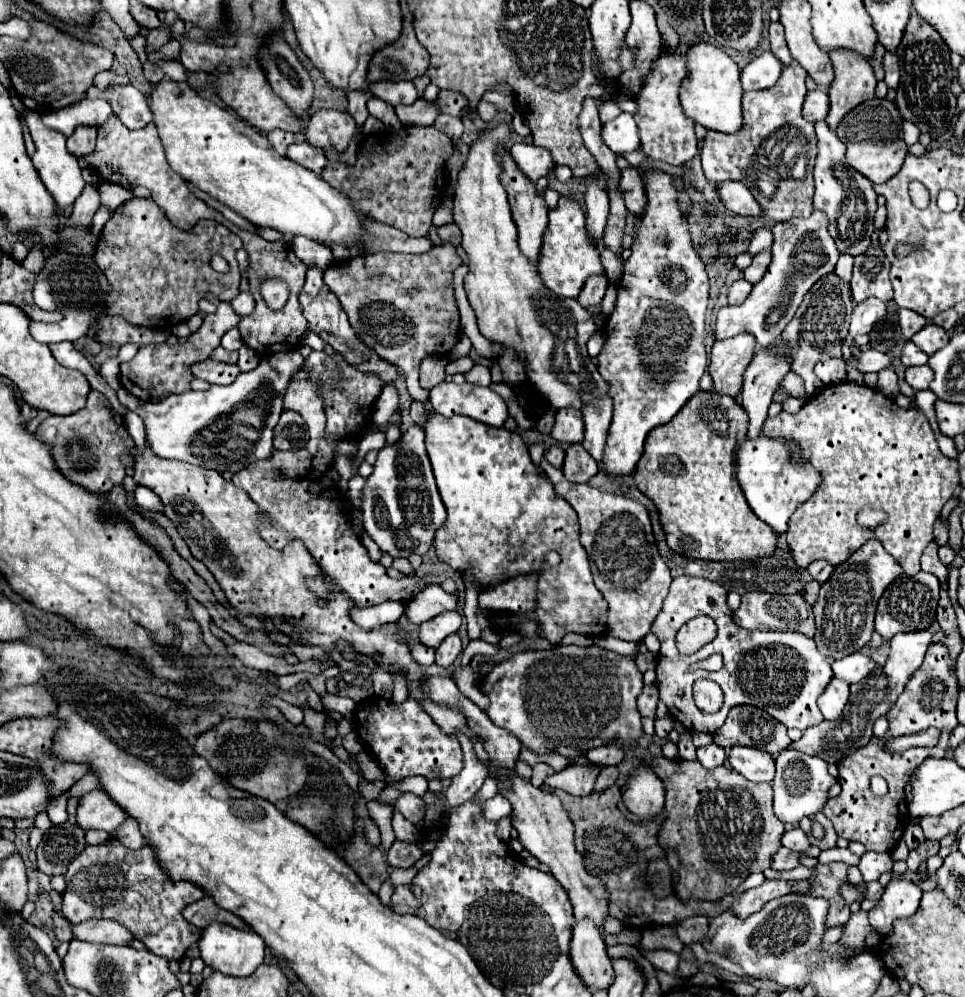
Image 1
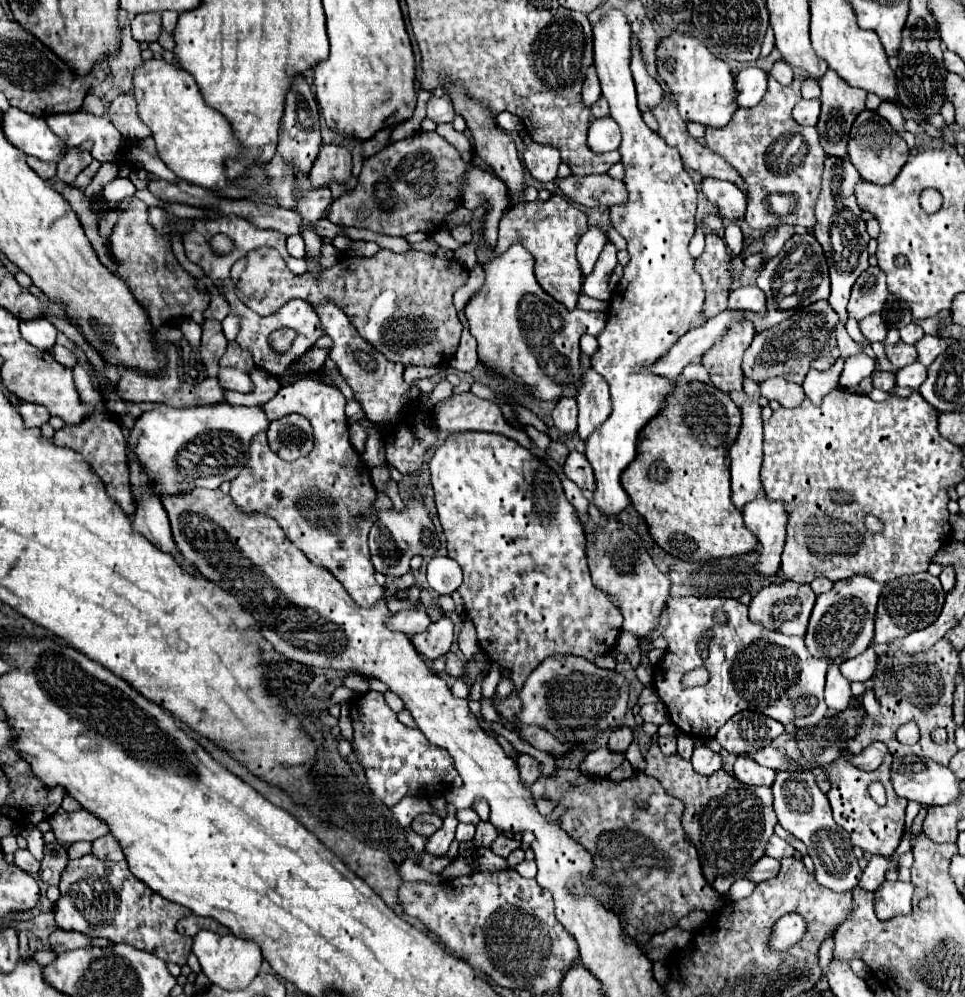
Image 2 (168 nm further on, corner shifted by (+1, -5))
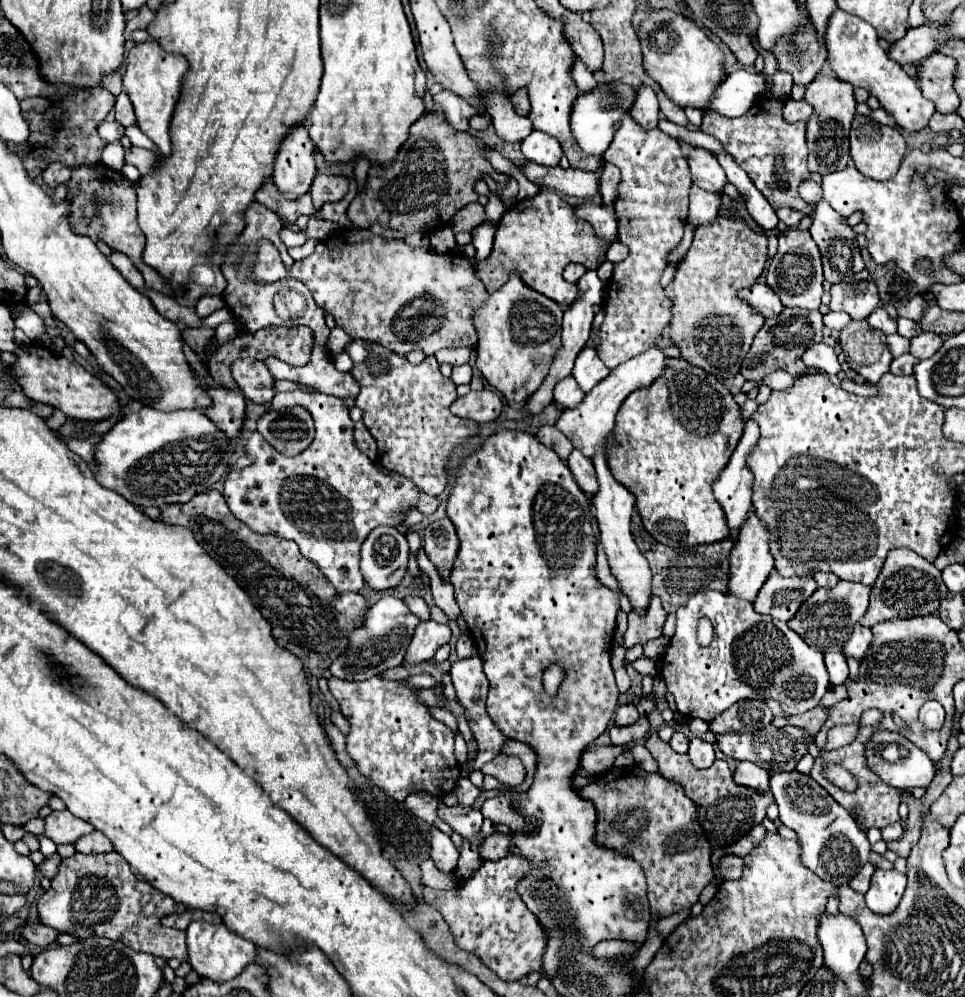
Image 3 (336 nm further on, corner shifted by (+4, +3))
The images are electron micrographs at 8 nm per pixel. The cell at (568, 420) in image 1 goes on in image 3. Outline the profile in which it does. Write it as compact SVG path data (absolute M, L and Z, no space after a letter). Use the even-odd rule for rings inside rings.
M572 375L562 379L554 389L554 401L560 403L566 409L576 407L582 399L584 399L584 395L582 395L582 391L580 391L580 387L578 387L578 383L576 383L576 379Z

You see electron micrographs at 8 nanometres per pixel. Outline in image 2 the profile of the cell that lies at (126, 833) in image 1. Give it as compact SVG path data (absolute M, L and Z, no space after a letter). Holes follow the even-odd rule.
M111 833L93 841L93 851L91 853L99 859L109 859L109 861L123 861L125 859L121 845L117 843L117 839Z

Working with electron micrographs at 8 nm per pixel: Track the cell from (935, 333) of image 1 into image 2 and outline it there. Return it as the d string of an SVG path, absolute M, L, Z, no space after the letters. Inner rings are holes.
M923 335L917 343L917 353L919 353L919 363L923 363L925 367L929 367L945 349L947 349L947 343L943 337L939 335Z

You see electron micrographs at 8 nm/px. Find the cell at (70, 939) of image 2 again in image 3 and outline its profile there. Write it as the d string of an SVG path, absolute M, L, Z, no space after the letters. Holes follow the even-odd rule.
M36 923L36 925L24 925L20 929L20 937L26 939L30 945L38 945L42 949L46 949L50 943L56 941L58 937L58 931L42 925L42 923Z

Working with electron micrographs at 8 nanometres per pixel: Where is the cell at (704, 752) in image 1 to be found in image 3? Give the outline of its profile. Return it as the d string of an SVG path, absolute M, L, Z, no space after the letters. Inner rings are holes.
M692 739L690 749L688 749L688 757L696 769L706 769L716 759L714 757L714 745L708 741L702 741L702 739Z

